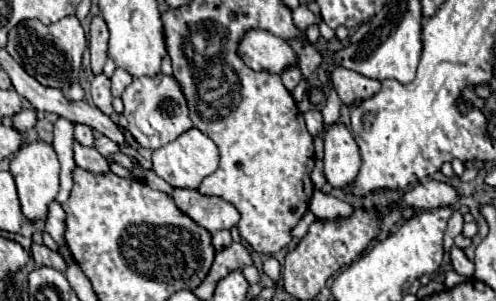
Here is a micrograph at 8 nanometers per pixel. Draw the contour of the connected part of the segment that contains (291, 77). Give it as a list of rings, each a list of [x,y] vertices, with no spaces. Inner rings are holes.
[[[291,64],[291,66],[287,66],[287,68],[281,72],[281,80],[283,80],[285,88],[287,88],[289,92],[293,92],[295,86],[303,80],[303,74],[301,74],[299,64]]]

